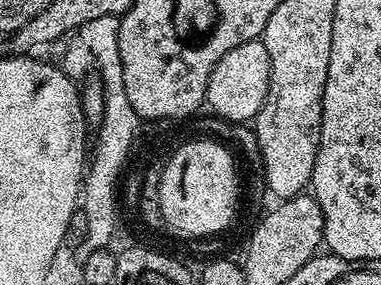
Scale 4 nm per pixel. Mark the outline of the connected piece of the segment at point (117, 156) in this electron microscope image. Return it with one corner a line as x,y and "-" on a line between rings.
101,16
97,20
89,20
78,29
81,39
85,40
86,47
94,58
104,96
103,116
97,122
99,131
96,134
94,131
93,134
93,149
85,166
81,187
81,208
89,220
89,232
85,243
88,251
104,249
108,245
107,241
115,234
115,221
119,218
119,173
131,154
135,133
141,125
139,114
133,112
133,104
129,104
129,96
125,96
125,76
117,48
118,30
119,18
116,16

